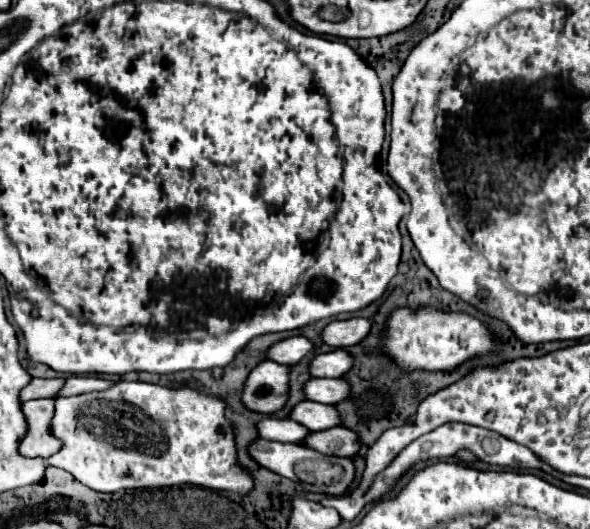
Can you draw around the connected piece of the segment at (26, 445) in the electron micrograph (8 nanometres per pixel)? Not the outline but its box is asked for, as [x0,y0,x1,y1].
[20,400,64,458]

